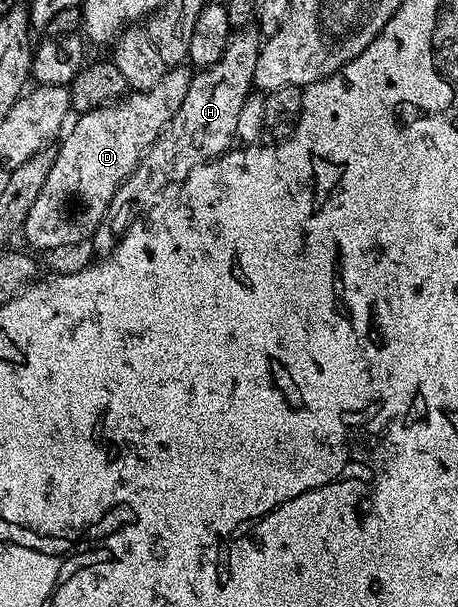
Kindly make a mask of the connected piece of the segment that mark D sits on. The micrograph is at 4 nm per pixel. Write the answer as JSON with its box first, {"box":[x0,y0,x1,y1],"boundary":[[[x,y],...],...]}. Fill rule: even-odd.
{"box":[24,65,191,250],"boundary":[[[185,65],[167,69],[165,76],[151,90],[127,93],[117,102],[109,102],[106,106],[77,115],[73,119],[74,127],[72,122],[64,137],[57,143],[56,160],[52,168],[48,168],[48,178],[44,180],[44,186],[40,188],[40,194],[33,201],[32,210],[28,212],[24,223],[24,235],[26,234],[32,245],[39,246],[42,250],[58,250],[61,246],[78,246],[91,237],[100,220],[104,220],[104,212],[108,212],[108,204],[112,204],[116,188],[120,188],[123,180],[138,167],[138,162],[146,149],[169,124],[172,116],[176,116],[180,104],[184,104],[191,77],[191,71]]]}

